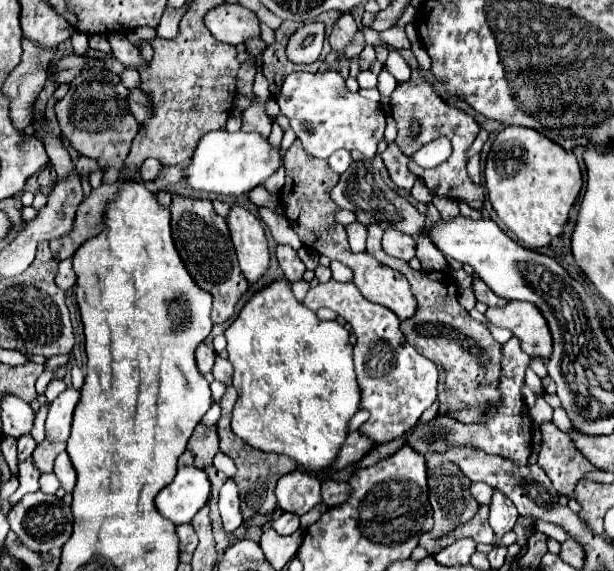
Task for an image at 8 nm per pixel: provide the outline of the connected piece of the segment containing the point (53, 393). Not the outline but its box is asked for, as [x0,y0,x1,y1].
[46,380,66,402]

